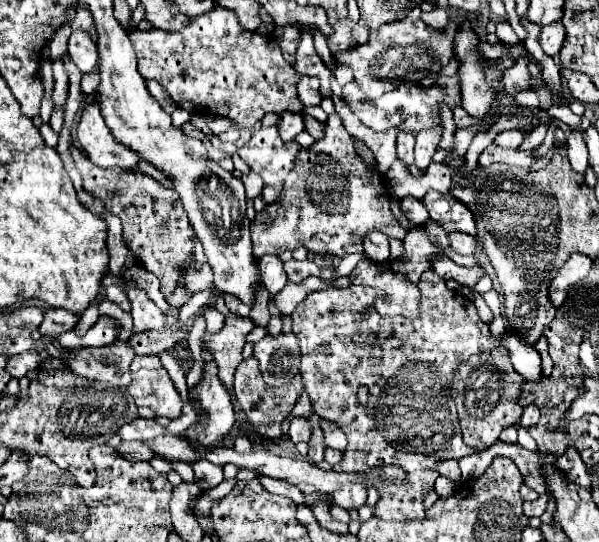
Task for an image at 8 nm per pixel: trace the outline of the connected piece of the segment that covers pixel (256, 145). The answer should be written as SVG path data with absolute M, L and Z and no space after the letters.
M275 126L259 128L253 132L249 144L239 150L239 156L257 172L265 186L263 186L263 200L275 202L281 194L285 176L291 172L293 162L297 158L299 144L297 142L283 142Z

